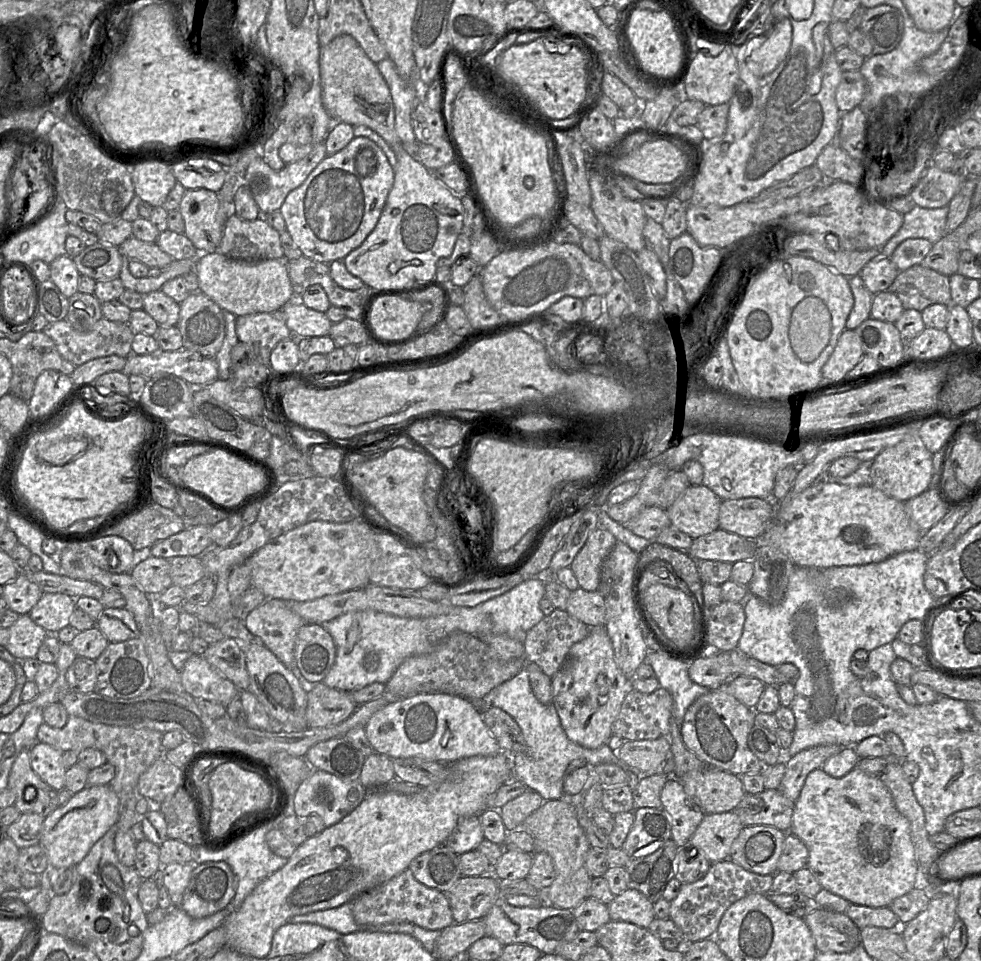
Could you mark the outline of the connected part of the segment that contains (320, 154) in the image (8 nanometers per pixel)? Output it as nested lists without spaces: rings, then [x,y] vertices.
[[[323,141],[303,159],[286,164],[280,171],[272,169],[262,157],[257,157],[246,170],[243,186],[250,189],[261,214],[280,211],[287,195],[302,185],[326,156]]]

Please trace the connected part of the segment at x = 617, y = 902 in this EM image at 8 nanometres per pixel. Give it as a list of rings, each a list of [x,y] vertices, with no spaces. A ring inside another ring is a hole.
[[[626,889],[608,905],[612,921],[633,923],[648,928],[655,919],[654,903],[636,889]]]

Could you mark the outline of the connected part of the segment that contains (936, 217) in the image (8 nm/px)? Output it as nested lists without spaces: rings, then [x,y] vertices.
[[[915,205],[903,215],[901,228],[880,248],[880,256],[890,258],[898,245],[910,238],[924,238],[935,244],[946,235],[948,211],[948,206],[930,209]]]

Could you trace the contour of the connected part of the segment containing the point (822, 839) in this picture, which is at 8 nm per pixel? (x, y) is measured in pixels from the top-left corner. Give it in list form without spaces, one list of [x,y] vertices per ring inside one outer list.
[[[858,767],[840,778],[834,778],[817,768],[806,777],[800,795],[794,804],[792,825],[790,831],[807,847],[809,855],[806,867],[813,873],[821,887],[849,901],[851,904],[864,905],[872,908],[888,907],[893,900],[899,898],[919,885],[919,867],[915,856],[915,849],[911,841],[908,820],[899,813],[894,805],[891,793],[880,777],[871,776]]]

